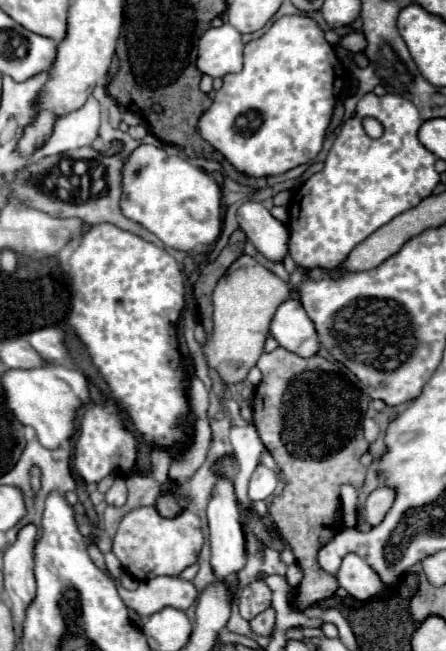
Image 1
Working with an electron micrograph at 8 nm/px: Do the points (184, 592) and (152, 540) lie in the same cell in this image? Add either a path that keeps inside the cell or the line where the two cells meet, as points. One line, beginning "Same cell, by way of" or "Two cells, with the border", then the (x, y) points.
Two cells, with the border (139, 581), (144, 581), (156, 576), (180, 575)

